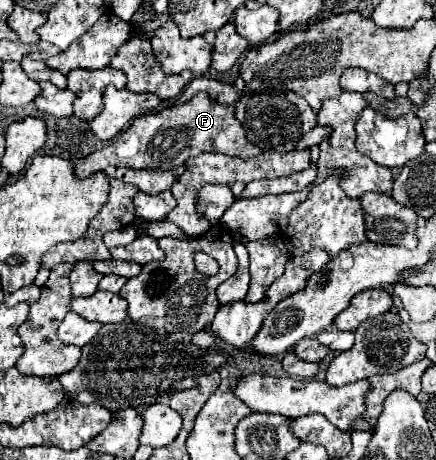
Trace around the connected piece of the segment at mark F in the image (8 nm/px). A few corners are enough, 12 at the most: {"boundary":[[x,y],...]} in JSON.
{"boundary":[[206,92],[142,114],[76,174],[256,156],[236,108]]}

